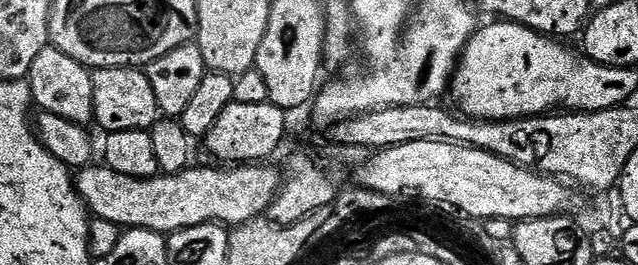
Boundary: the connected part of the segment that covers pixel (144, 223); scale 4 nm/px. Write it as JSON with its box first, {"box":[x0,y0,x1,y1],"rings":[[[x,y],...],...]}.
{"box":[76,163,280,235],"rings":[[[91,163],[85,169],[77,170],[76,184],[82,201],[94,217],[108,219],[108,223],[116,223],[126,229],[147,229],[169,235],[188,227],[211,223],[227,227],[243,225],[246,221],[263,216],[280,188],[280,176],[268,166],[266,163],[247,163],[233,167],[214,167],[218,169],[191,167],[179,173],[162,173],[148,179],[136,179],[132,175],[120,175],[120,171],[112,171],[105,163]]]}

